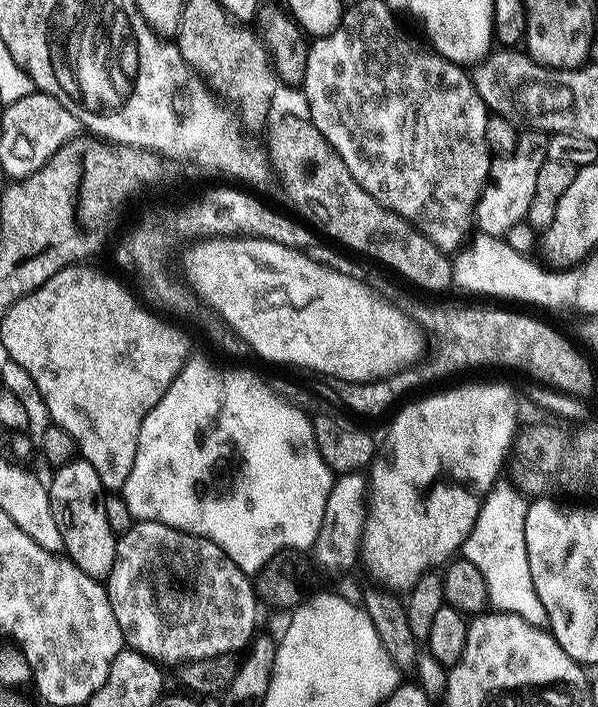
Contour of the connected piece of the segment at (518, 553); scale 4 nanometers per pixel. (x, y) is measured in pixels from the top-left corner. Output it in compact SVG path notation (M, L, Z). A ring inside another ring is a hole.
M493 487L484 497L474 526L464 540L462 556L478 566L488 592L487 603L495 611L511 613L522 617L528 624L540 626L546 620L546 607L535 593L527 560L526 531L523 527L528 504L515 487L500 487Z

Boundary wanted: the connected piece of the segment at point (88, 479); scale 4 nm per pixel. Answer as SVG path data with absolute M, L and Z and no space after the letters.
M77 458L55 469L51 474L52 481L49 479L46 487L54 522L58 522L59 543L64 544L63 555L67 556L74 566L78 566L82 574L97 581L107 581L114 566L118 536L106 518L98 470L94 470L90 462Z

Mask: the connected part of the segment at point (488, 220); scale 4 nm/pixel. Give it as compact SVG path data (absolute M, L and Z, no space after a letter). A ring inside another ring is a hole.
M528 130L516 141L515 148L499 158L493 159L488 171L489 181L484 185L484 195L476 204L474 224L479 231L488 235L503 237L516 223L523 221L530 210L530 198L534 194L534 182L538 182L538 170L542 170L548 154L548 136L539 130ZM510 180L511 186L500 182Z

